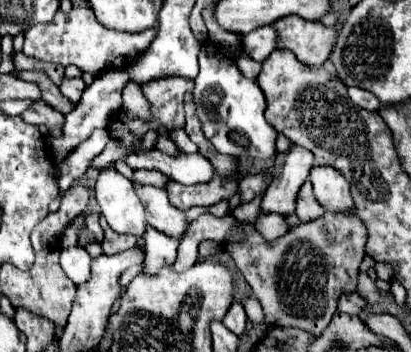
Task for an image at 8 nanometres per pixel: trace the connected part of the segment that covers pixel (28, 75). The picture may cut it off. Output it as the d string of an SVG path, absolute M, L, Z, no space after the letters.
M22 71L22 73L16 73L16 75L22 77L24 81L34 81L34 83L40 87L40 91L42 91L42 101L44 101L46 105L58 109L58 111L64 113L64 115L68 115L68 113L74 109L72 101L68 101L68 99L60 93L60 89L58 89L44 73L40 73L40 71Z

